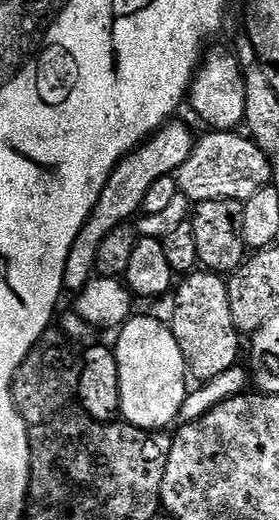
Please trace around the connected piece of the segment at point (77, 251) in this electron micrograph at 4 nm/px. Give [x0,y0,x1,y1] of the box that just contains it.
[62,122,194,294]

